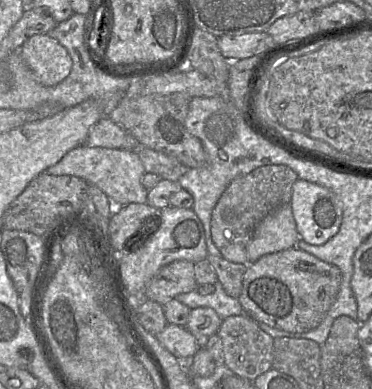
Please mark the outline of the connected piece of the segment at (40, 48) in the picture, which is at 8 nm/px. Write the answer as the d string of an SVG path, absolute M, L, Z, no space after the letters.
M37 34L19 48L20 55L37 80L52 87L71 72L72 60L65 47L48 34Z

